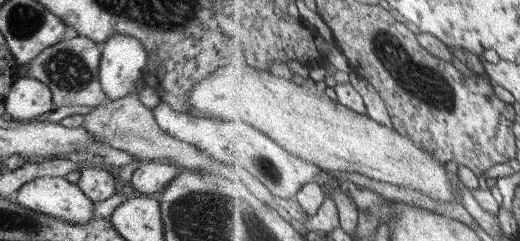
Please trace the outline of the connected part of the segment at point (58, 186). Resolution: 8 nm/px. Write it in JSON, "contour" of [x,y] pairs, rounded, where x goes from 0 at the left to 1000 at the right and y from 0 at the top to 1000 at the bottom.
{"contour":[[[77,730],[46,755],[31,801],[42,859],[140,929],[165,925],[179,892],[179,851],[148,763],[112,730]]]}

